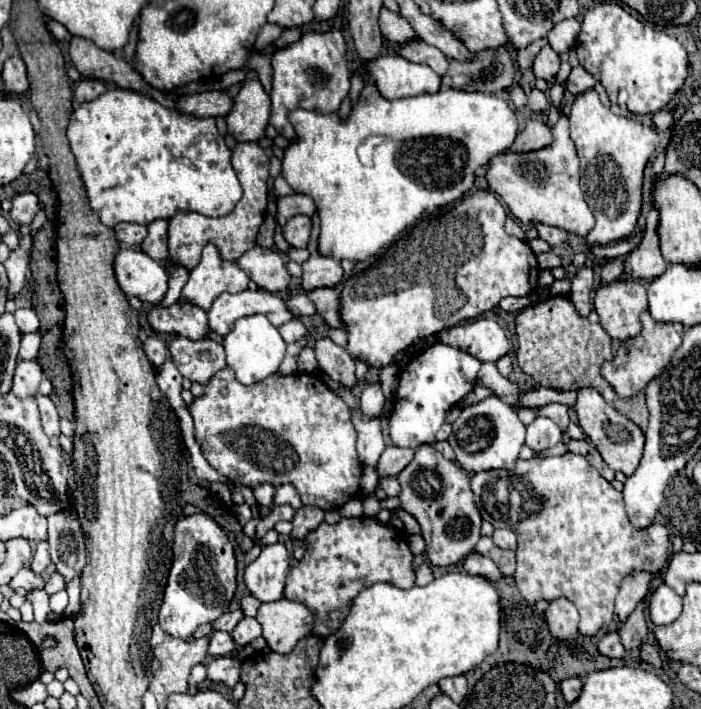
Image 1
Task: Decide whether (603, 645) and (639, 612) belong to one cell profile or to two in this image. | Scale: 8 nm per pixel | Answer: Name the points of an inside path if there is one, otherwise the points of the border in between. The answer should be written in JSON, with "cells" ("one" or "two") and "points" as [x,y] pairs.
{"cells":"two","points":[[616,629],[617,633],[620,635],[620,638],[622,639],[622,644],[624,645],[624,648],[627,651]]}

